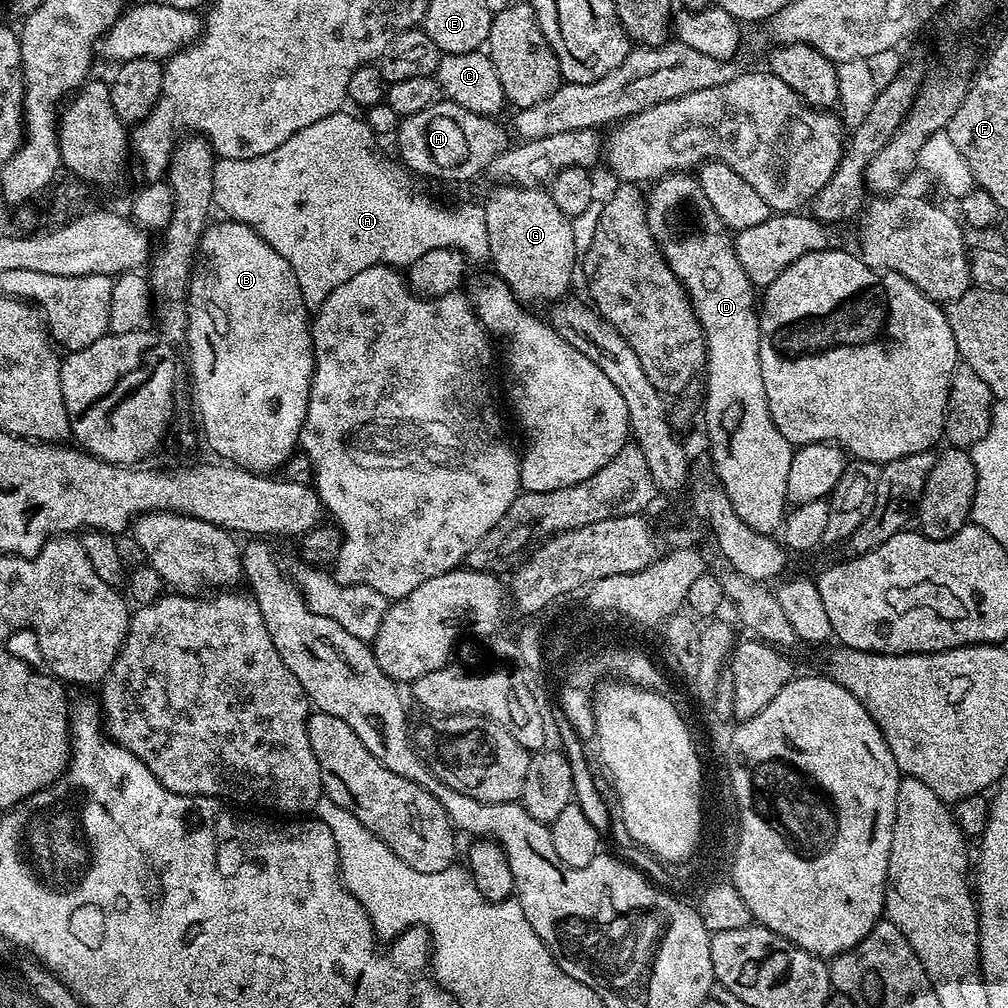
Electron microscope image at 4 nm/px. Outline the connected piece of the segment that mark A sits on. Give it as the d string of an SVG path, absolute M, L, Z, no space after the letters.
M341 110L322 118L318 122L314 122L314 126L306 126L306 130L298 130L298 134L294 134L282 146L278 146L278 150L274 150L270 154L264 154L262 158L252 158L250 160L217 159L214 166L213 205L219 211L221 208L227 219L236 220L239 224L249 224L267 244L274 246L274 250L278 250L278 254L282 254L282 258L286 258L286 262L290 262L290 270L294 270L294 278L298 278L298 286L304 295L304 303L309 306L324 304L329 294L334 290L338 290L338 286L342 286L342 282L354 278L354 274L362 274L367 268L381 266L404 270L407 269L408 265L418 262L418 258L422 258L422 254L427 254L430 250L453 248L461 252L465 260L473 265L487 265L492 259L490 238L486 234L486 218L484 217L483 207L456 208L451 212L450 209L443 208L442 205L435 204L434 201L427 200L426 197L419 196L418 193L411 192L408 188L403 188L392 177L392 172L384 165L383 158L376 153L376 144L378 144L377 137L373 136L367 119L360 117L359 120L358 117L351 116L348 110Z

